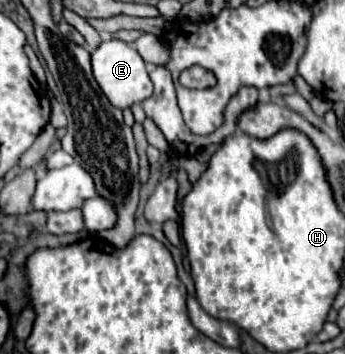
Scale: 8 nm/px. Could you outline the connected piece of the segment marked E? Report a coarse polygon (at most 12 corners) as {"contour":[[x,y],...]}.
{"contour":[[122,39],[92,51],[92,73],[114,107],[152,95],[140,53]]}

